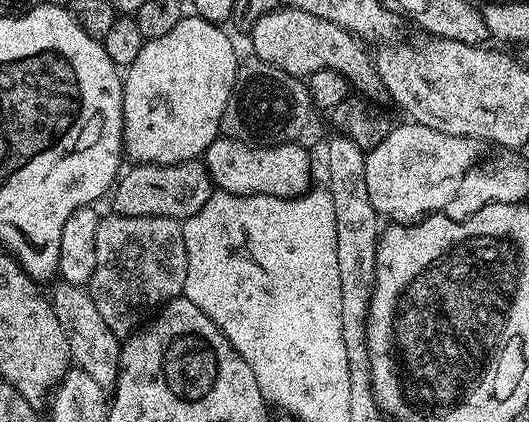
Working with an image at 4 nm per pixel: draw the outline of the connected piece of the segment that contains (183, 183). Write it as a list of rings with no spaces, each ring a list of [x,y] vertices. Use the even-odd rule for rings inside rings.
[[[198,160],[182,161],[179,165],[152,165],[139,163],[118,178],[110,198],[110,208],[121,215],[134,217],[172,217],[175,221],[186,221],[197,215],[201,207],[211,198],[213,186],[206,165]]]

